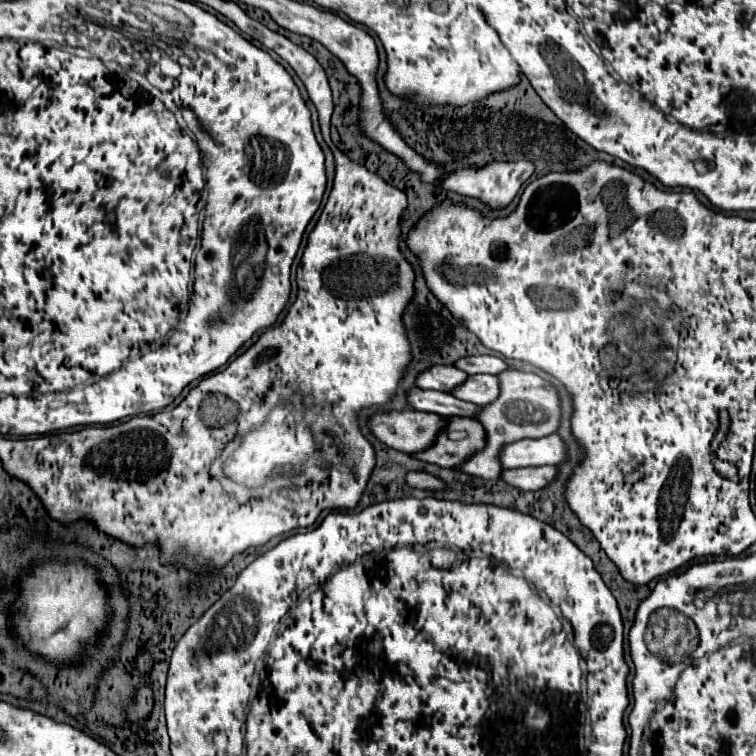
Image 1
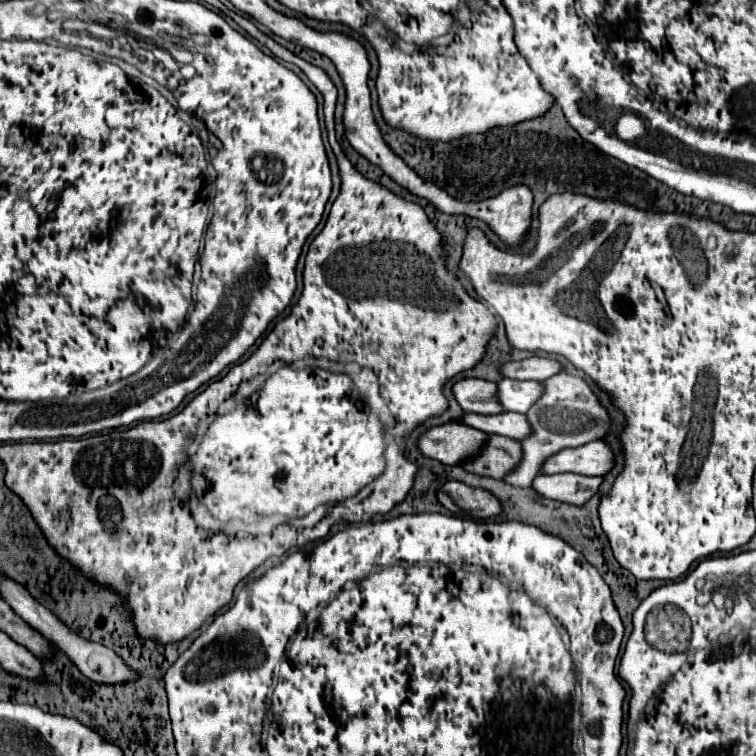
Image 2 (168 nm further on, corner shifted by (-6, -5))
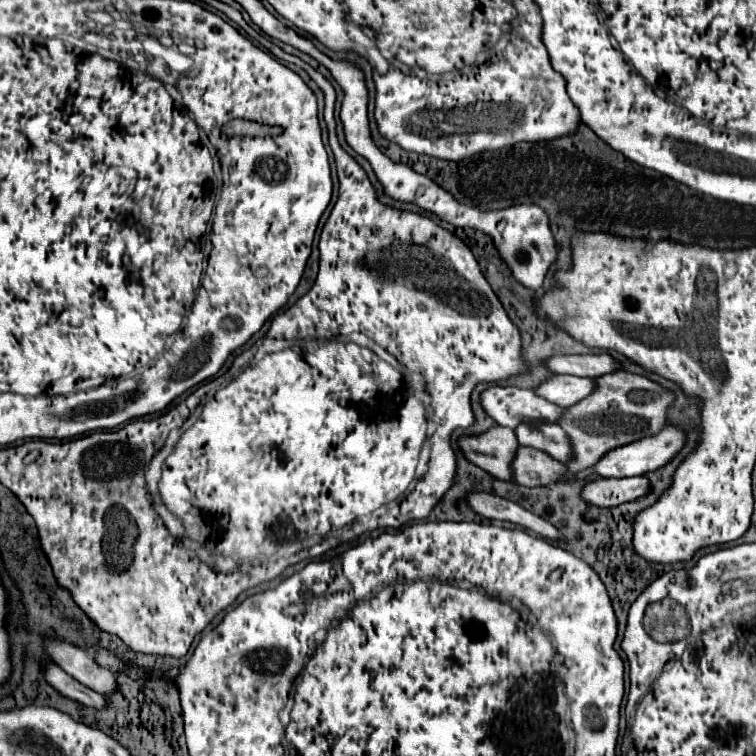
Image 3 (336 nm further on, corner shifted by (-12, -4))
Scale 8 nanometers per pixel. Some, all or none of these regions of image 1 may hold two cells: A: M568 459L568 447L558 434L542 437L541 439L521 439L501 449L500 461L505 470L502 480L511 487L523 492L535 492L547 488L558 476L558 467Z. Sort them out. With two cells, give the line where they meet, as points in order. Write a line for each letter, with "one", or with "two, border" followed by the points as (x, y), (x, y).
A: two, border (555, 466), (521, 466), (505, 469)

